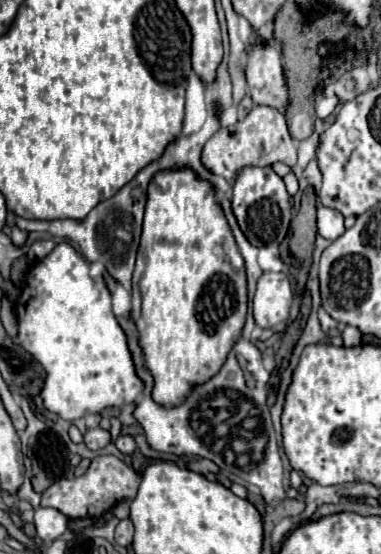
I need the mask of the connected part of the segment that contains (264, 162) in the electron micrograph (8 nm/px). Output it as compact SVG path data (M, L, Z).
M263 105L253 107L243 121L237 121L231 127L221 127L203 149L205 167L217 175L223 175L229 183L233 183L239 171L243 171L245 167L271 167L277 161L285 165L295 165L297 143L287 131L285 117L279 111Z

